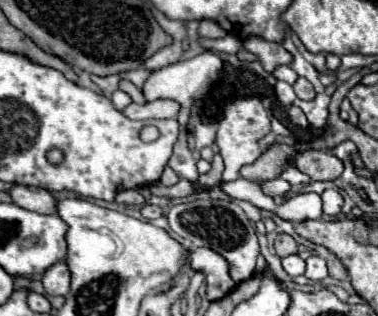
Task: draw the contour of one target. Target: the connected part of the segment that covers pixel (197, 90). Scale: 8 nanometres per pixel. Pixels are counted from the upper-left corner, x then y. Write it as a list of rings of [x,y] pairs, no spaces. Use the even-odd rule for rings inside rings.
[[[205,49],[203,53],[199,53],[197,57],[193,59],[187,59],[187,61],[179,61],[179,63],[173,63],[173,65],[167,65],[167,67],[161,67],[157,71],[153,71],[145,85],[143,85],[143,95],[147,101],[155,101],[155,99],[175,99],[181,103],[181,115],[179,115],[179,123],[181,123],[181,129],[185,129],[187,121],[189,121],[189,107],[193,101],[197,99],[203,99],[211,85],[217,81],[219,77],[219,71],[223,67],[223,61],[219,57],[219,53],[211,51],[211,49]]]

